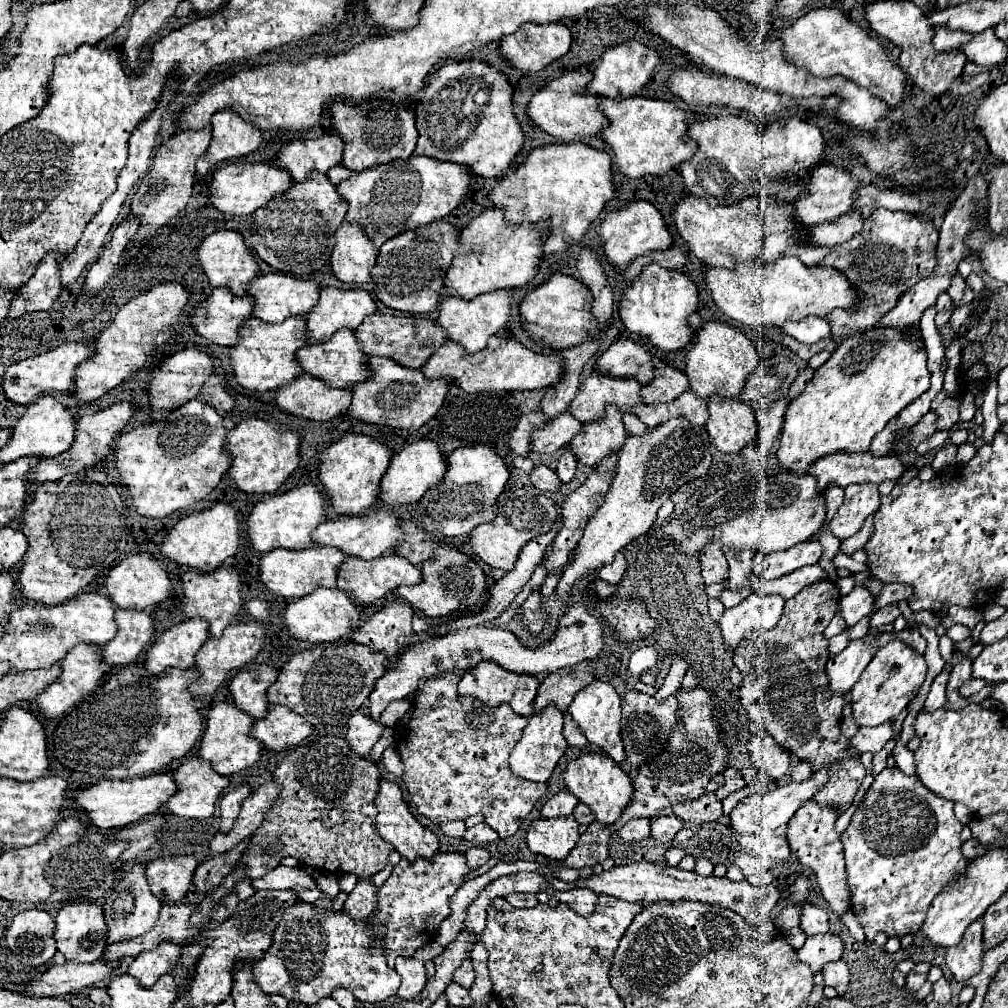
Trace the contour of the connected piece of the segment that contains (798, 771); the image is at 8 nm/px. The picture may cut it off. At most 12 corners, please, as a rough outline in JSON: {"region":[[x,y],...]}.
{"region":[[806,762],[796,764],[790,772],[792,782],[804,782],[812,776]]}

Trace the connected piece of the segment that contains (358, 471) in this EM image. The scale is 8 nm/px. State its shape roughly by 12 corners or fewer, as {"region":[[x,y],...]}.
{"region":[[362,434],[322,452],[318,478],[338,516],[376,502],[392,452]]}

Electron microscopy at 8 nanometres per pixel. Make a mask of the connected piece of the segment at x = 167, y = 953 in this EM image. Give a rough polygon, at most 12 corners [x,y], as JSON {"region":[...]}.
{"region":[[160,942],[138,954],[128,974],[154,986],[180,958],[180,944]]}

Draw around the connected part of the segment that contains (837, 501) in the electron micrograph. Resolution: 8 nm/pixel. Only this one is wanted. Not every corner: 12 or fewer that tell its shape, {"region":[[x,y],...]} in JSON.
{"region":[[831,483],[824,491],[827,512],[822,530],[844,500],[844,488]]}

